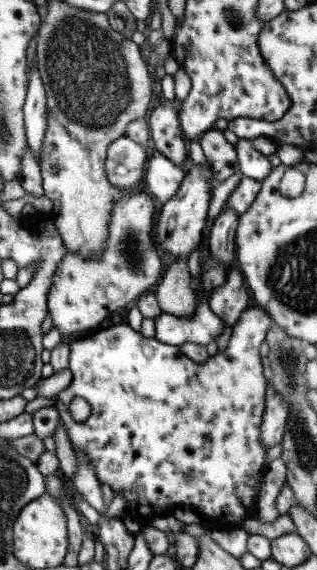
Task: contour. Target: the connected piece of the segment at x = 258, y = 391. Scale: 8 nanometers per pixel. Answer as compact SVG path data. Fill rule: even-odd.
M250 306L246 309L238 324L232 328L231 337L227 348L222 352L210 357L210 360L199 364L195 360L188 358L183 354L182 349L171 344L164 344L155 337L144 337L140 331L131 328L128 323L118 323L105 329L96 329L89 335L84 335L70 340L71 358L69 369L73 372L74 380L57 396L56 407L61 414L61 424L71 439L73 449L76 452L83 450L95 466L96 474L102 484L108 484L111 490L121 490L125 500L127 500L127 509L125 515L129 515L137 521L142 527L147 526L149 520L160 514L168 514L174 508L193 508L205 517L211 517L216 522L222 523L224 527L241 527L244 520L252 517L257 500L258 493L264 484L264 473L268 470L266 465L266 454L268 448L263 443L263 420L267 408L267 388L264 377L264 365L262 362L261 349L267 340L268 331L273 325L272 315L261 306ZM80 396L84 398L91 406L91 414L85 421L76 421L70 414L70 402Z

